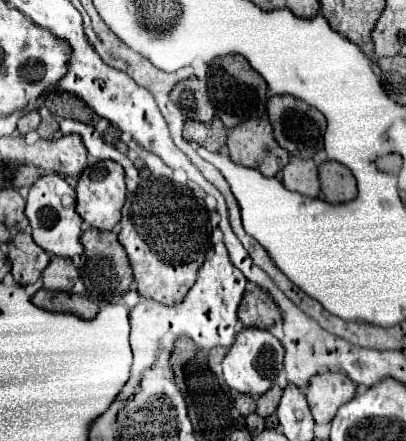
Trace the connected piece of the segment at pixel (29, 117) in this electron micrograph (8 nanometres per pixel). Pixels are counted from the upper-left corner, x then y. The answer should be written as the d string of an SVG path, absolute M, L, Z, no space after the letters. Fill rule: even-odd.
M33 110L33 112L25 114L25 116L17 122L17 132L19 132L19 134L27 134L27 132L31 132L31 130L37 130L39 122L41 122L39 112L35 112L35 110Z

